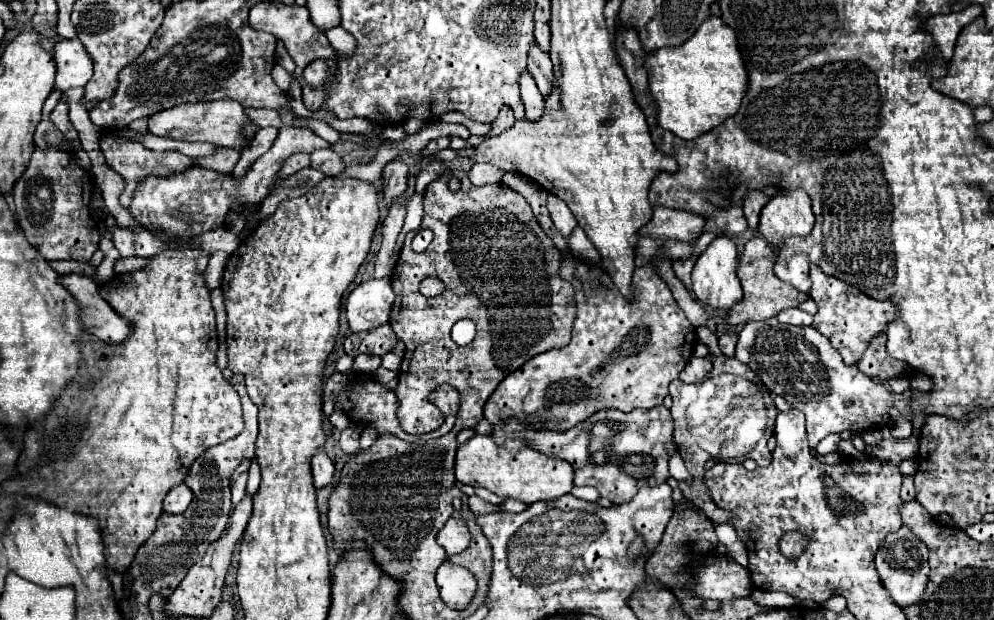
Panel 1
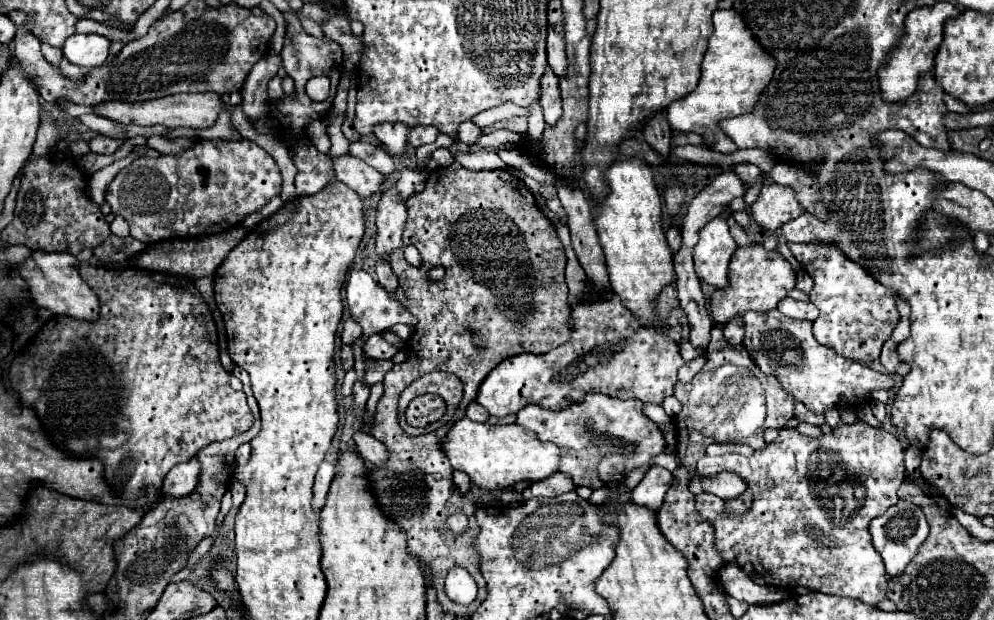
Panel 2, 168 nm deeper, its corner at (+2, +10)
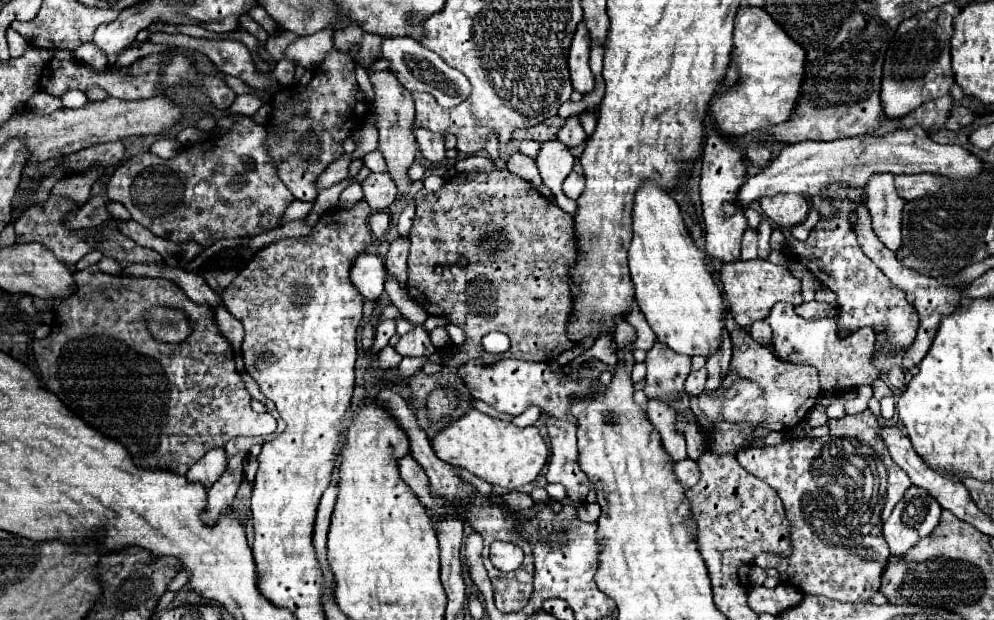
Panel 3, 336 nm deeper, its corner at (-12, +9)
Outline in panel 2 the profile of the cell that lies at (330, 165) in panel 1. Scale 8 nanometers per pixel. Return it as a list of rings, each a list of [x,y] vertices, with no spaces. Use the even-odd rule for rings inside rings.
[[[343,154],[343,156],[333,156],[333,172],[335,178],[353,188],[361,198],[367,198],[379,190],[379,186],[385,182],[383,174],[359,160],[357,156]]]

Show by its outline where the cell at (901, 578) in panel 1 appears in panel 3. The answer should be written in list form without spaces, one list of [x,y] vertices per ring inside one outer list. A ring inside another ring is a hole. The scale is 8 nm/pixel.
[[[911,485],[883,525],[893,555],[905,555],[923,535],[929,535],[941,515],[941,505],[921,487]]]

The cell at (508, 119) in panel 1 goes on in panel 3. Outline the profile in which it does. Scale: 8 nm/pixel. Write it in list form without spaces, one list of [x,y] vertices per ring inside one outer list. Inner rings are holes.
[[[553,117],[553,119],[549,119],[549,121],[541,123],[541,125],[537,125],[537,127],[521,129],[521,131],[517,131],[513,137],[515,137],[517,141],[521,141],[521,139],[533,139],[533,141],[545,143],[545,141],[557,137],[557,129],[559,129],[559,125],[561,125],[563,121],[565,121],[563,117]]]

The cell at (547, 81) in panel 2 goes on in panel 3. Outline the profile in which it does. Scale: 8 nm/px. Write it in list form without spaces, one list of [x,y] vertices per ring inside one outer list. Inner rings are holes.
[[[569,117],[569,119],[565,121],[565,125],[559,129],[557,139],[559,139],[563,145],[567,145],[567,147],[577,147],[577,145],[581,145],[581,143],[587,139],[587,135],[585,135],[579,119],[577,119],[577,117]]]

